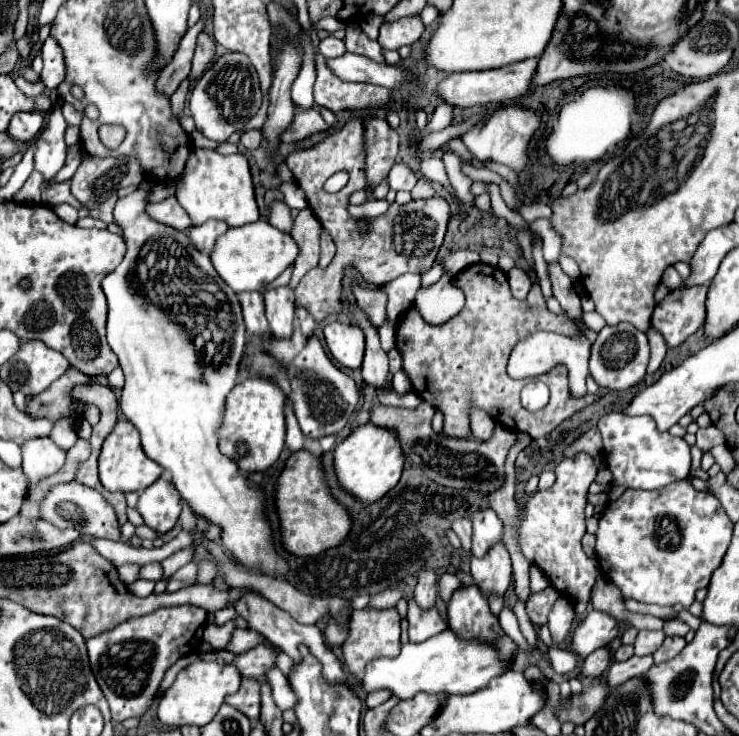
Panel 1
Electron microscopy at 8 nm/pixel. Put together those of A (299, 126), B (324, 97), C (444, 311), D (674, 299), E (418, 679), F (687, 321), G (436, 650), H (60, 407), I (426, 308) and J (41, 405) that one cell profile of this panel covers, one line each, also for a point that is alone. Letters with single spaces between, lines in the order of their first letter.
A
B
C I
D F
E G
H J

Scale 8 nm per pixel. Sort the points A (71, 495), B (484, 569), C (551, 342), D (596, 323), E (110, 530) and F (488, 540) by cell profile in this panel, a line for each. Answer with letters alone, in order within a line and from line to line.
A E
B
C
D
F

